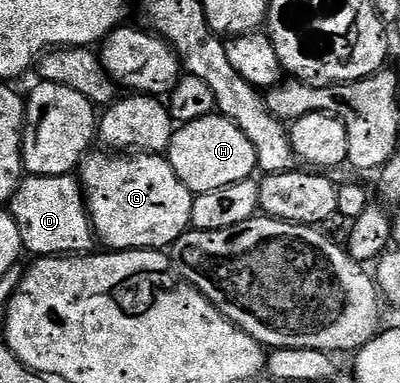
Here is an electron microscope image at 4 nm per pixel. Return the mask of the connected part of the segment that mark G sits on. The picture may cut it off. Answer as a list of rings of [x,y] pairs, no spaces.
[[[110,152],[91,153],[89,157],[83,161],[80,167],[80,181],[82,189],[86,195],[86,208],[90,212],[90,223],[94,226],[94,232],[99,243],[103,242],[103,247],[109,248],[111,251],[120,250],[160,250],[165,251],[167,248],[173,247],[174,241],[191,229],[190,217],[192,216],[192,204],[195,200],[194,191],[188,189],[184,183],[176,176],[176,172],[172,168],[169,157],[161,154],[140,154],[131,153],[129,156],[115,156]]]

